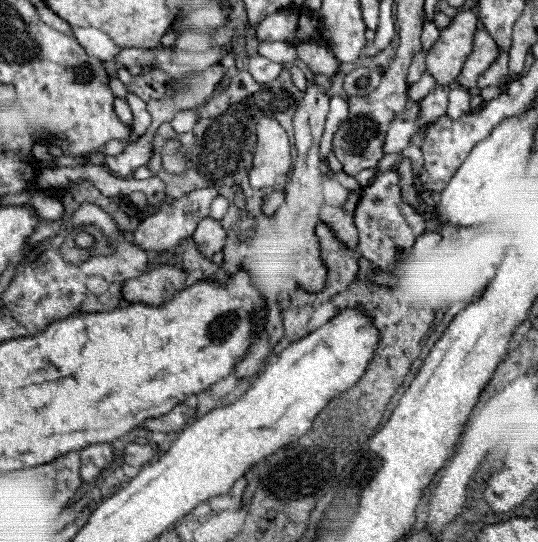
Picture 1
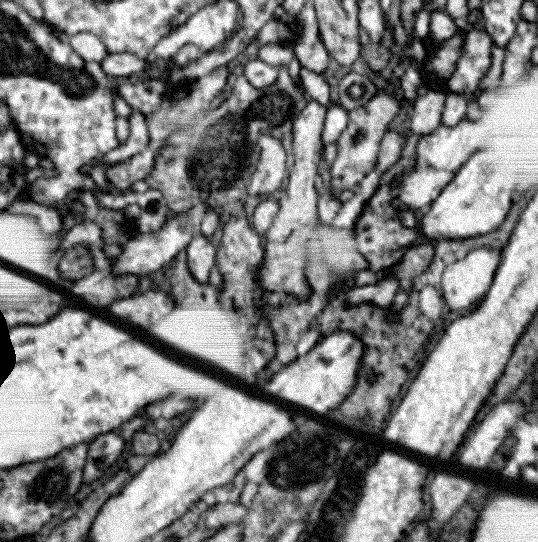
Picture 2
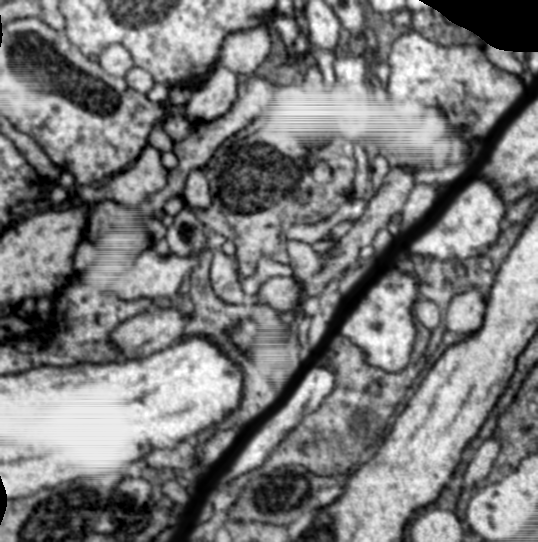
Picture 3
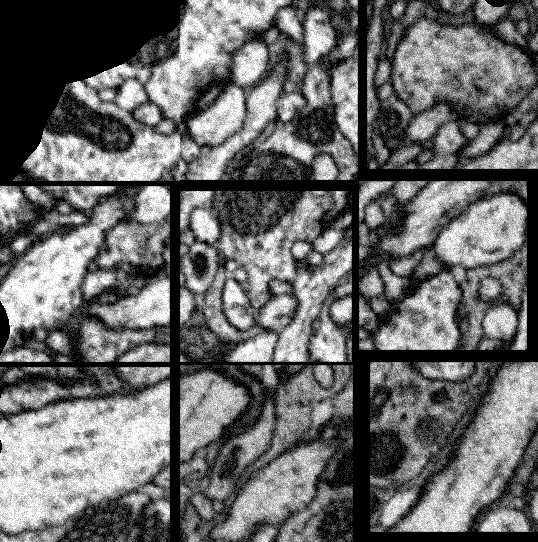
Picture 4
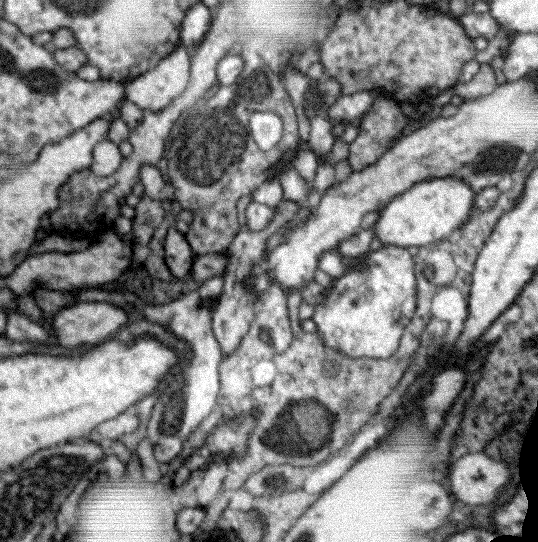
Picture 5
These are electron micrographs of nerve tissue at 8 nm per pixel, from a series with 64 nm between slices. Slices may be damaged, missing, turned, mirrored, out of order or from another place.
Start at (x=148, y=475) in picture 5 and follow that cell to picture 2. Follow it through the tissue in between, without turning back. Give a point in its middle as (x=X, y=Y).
(x=143, y=444)

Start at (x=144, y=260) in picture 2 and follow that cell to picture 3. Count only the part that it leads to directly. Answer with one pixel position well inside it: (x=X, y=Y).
(x=153, y=277)

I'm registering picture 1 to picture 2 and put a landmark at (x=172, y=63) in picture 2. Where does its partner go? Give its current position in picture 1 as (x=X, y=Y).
(x=174, y=56)

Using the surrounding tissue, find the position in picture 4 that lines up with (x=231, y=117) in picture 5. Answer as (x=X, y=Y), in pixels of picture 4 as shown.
(x=290, y=156)

